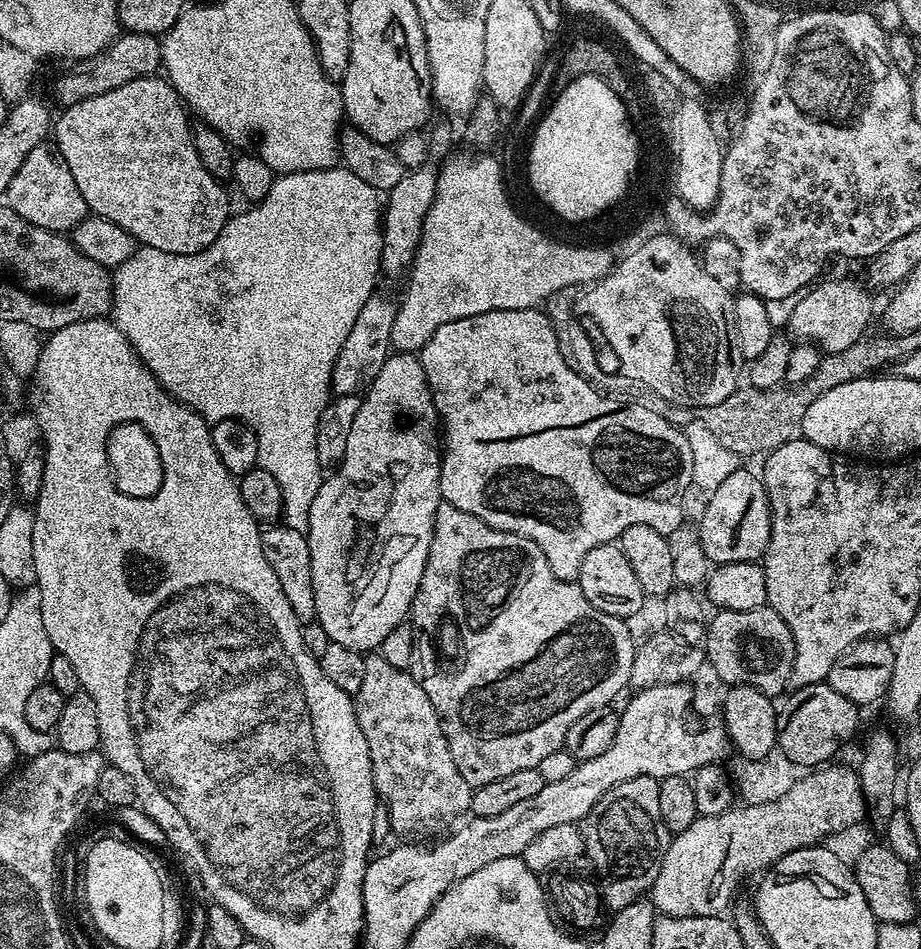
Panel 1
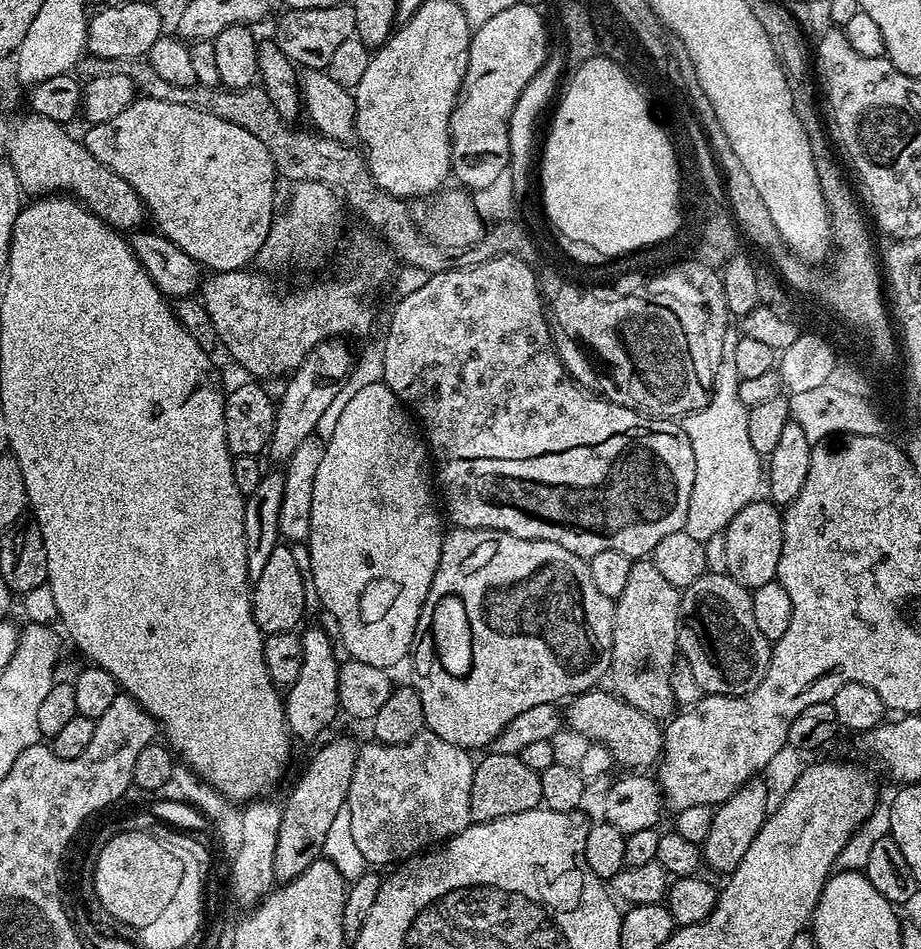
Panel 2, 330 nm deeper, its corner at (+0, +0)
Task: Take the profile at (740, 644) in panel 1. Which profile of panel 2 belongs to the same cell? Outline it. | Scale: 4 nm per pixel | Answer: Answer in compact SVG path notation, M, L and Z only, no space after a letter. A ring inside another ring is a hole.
M709 570L702 578L698 578L698 582L683 589L680 598L680 629L676 642L679 655L690 662L690 670L694 670L698 686L702 686L707 695L741 696L752 692L754 686L758 686L758 682L766 678L766 670L772 661L772 644L754 622L751 591L723 571L720 572Z

